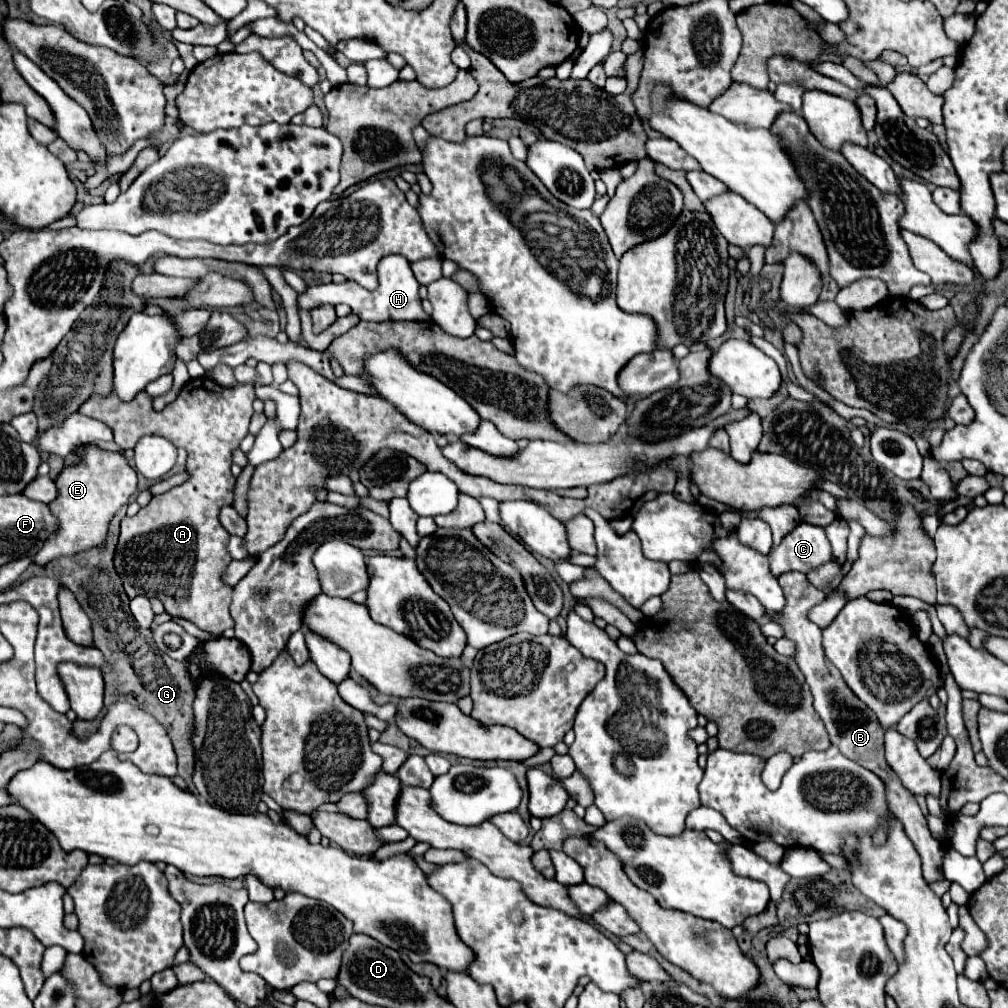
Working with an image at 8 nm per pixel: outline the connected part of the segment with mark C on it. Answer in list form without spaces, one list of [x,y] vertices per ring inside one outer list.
[[[799,522],[781,544],[771,554],[771,572],[779,576],[781,572],[797,570],[811,572],[833,560],[831,544],[821,526]]]

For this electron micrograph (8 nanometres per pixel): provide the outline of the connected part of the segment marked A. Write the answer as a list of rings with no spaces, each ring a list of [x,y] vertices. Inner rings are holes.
[[[202,377],[190,379],[179,392],[179,396],[161,412],[155,412],[155,408],[151,406],[151,396],[147,392],[139,392],[133,400],[125,402],[117,400],[117,396],[113,396],[113,390],[109,396],[91,396],[79,408],[81,414],[101,420],[103,424],[109,424],[115,442],[121,446],[121,450],[133,448],[135,442],[141,438],[141,432],[157,432],[159,436],[171,440],[177,448],[187,450],[185,470],[189,478],[183,484],[171,488],[169,492],[153,496],[153,500],[145,508],[141,508],[133,518],[121,520],[121,534],[113,562],[129,598],[157,596],[163,602],[167,614],[171,614],[173,618],[185,618],[211,634],[223,634],[227,628],[233,628],[233,618],[229,614],[233,586],[223,582],[223,574],[229,562],[233,560],[227,550],[231,534],[221,526],[219,512],[223,506],[233,504],[235,476],[231,474],[231,456],[233,450],[239,448],[241,440],[249,434],[249,420],[253,416],[255,398],[257,396],[253,388],[245,388],[241,384],[223,388],[208,377]]]

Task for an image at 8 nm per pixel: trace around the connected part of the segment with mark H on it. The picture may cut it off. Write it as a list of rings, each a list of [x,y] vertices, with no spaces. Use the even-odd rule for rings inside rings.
[[[391,254],[385,256],[379,266],[379,288],[369,292],[365,288],[361,288],[357,282],[347,280],[343,284],[321,284],[321,286],[309,286],[303,294],[299,294],[297,298],[297,308],[299,310],[311,310],[317,304],[347,304],[355,316],[359,316],[359,320],[367,320],[367,322],[385,322],[385,320],[429,320],[431,316],[425,314],[423,306],[421,306],[421,298],[419,298],[419,282],[415,280],[411,266],[405,258]]]

